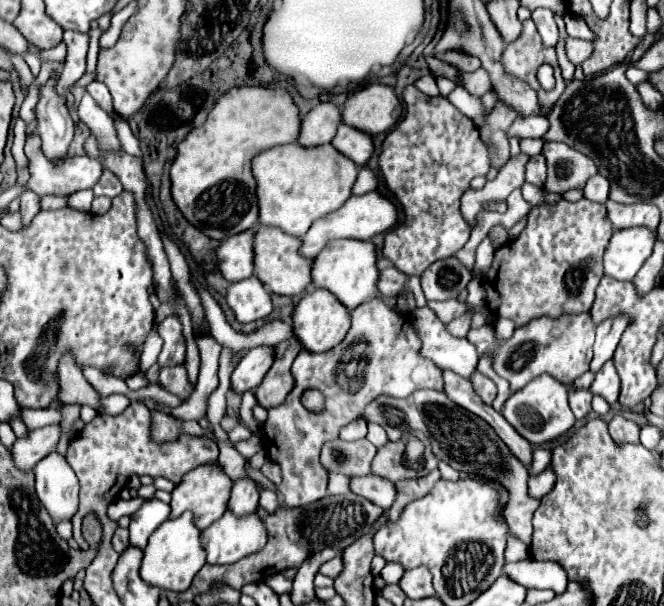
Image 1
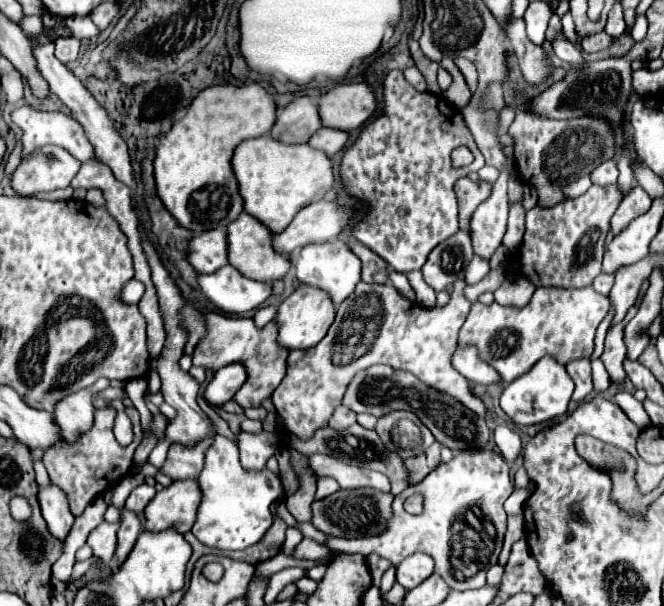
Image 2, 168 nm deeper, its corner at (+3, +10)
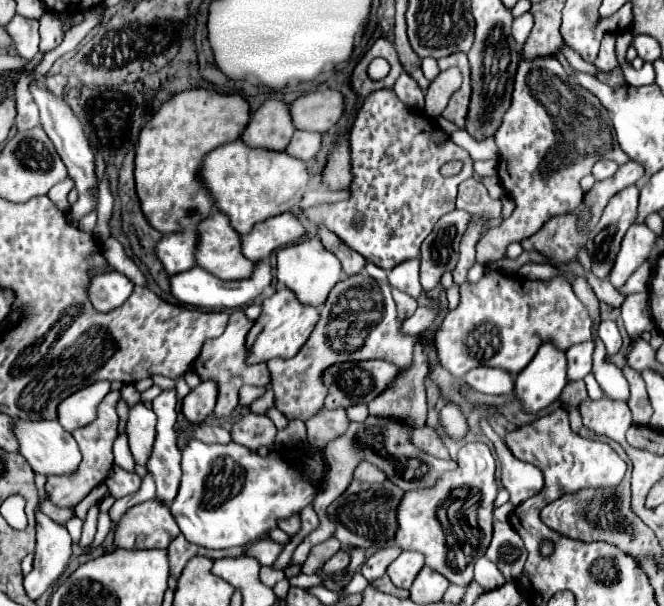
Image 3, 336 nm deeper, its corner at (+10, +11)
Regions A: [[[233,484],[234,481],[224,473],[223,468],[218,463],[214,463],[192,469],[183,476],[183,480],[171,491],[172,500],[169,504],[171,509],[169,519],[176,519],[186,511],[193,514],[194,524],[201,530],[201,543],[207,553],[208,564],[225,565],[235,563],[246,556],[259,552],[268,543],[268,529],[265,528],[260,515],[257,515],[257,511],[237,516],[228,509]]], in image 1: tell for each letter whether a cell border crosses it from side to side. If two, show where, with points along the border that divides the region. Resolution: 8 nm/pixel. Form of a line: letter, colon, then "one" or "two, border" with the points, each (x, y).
A: two, border (227, 509), (218, 519), (201, 531)

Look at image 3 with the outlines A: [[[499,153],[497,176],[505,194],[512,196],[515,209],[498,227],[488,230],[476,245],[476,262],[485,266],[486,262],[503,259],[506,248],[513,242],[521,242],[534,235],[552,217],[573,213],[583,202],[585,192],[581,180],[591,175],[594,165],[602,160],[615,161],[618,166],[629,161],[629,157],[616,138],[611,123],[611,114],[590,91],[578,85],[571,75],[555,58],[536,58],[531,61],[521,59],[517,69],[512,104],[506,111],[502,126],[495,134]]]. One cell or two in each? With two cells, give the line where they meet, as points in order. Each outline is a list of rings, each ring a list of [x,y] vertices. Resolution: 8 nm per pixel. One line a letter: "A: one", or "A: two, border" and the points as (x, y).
A: one

